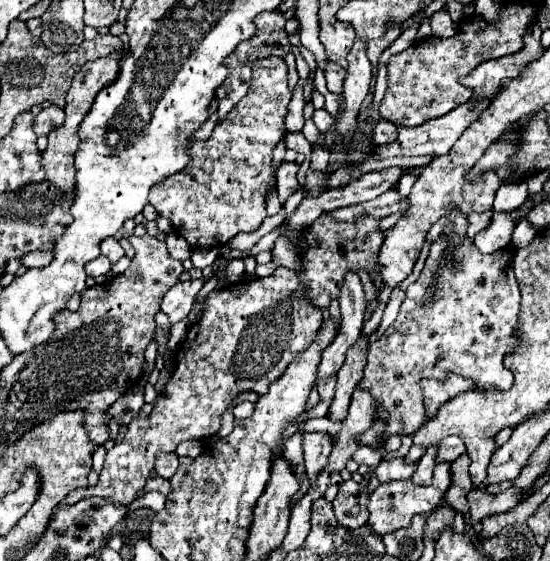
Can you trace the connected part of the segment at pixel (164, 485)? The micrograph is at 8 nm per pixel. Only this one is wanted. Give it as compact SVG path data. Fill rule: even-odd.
M156 475L155 477L150 477L147 480L145 488L143 489L143 495L144 493L150 491L158 491L167 497L168 494L172 492L170 481L158 475Z

